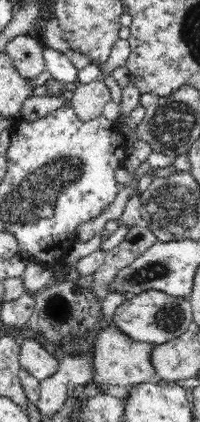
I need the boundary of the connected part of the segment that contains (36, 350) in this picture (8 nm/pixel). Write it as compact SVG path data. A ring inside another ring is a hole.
M22 340L20 365L41 382L58 373L58 361L35 340Z

